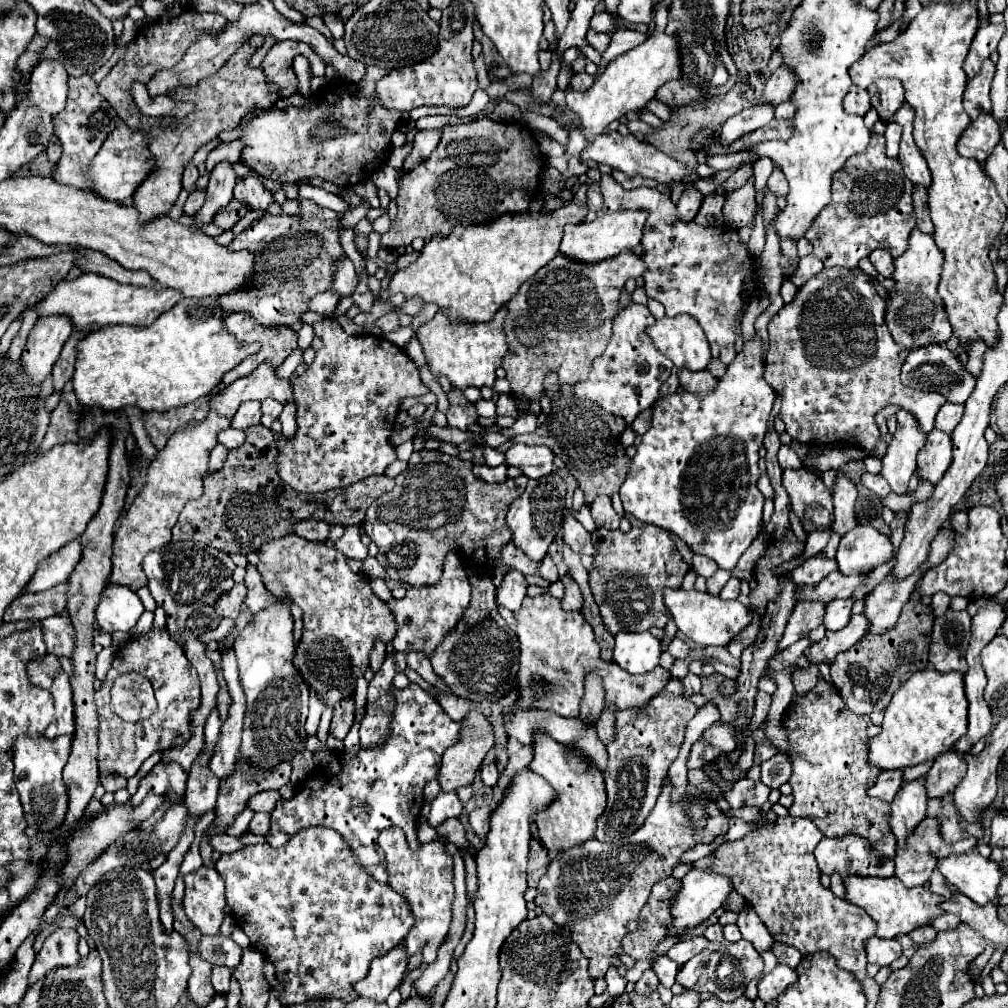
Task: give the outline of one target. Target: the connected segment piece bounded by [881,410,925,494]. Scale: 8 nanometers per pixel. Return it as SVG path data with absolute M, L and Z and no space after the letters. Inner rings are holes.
M899 410L897 412L897 432L887 448L887 454L883 458L883 470L881 476L889 482L891 492L895 494L907 494L909 478L917 470L917 452L925 444L925 434L917 430L915 418Z

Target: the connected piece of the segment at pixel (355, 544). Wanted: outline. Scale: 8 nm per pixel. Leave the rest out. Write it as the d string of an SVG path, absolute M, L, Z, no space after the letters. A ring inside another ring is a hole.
M347 526L345 534L335 542L335 548L353 560L367 558L367 546L363 546L363 542L359 538L359 526Z

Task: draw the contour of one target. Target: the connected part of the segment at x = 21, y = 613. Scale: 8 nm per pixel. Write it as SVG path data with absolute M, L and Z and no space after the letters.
M57 584L45 592L23 592L11 606L5 610L5 622L17 620L43 620L47 617L58 615L67 606L67 588L69 584Z

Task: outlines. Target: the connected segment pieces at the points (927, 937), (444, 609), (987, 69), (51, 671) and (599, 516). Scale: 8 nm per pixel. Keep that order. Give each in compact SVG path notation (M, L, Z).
M921 926L921 928L913 930L913 932L909 932L909 938L911 938L917 946L921 946L921 944L925 944L925 942L931 942L935 936L937 936L937 932L933 930L933 926Z
M449 554L445 558L445 574L437 586L411 586L403 600L389 600L389 610L397 620L397 636L393 638L393 648L397 652L423 652L427 658L433 656L435 648L445 640L445 636L455 630L457 622L463 618L469 608L469 576L463 562Z
M985 60L981 66L981 72L967 80L967 88L963 94L963 108L975 120L983 112L991 112L991 100L989 100L989 88L995 74L995 64L991 60Z
M47 654L41 662L29 664L29 678L33 684L41 688L49 688L53 684L53 678L61 672L61 662L57 656Z
M597 496L591 504L591 516L597 524L597 528L619 528L619 520L621 516L615 512L615 508L611 506L611 498L607 496Z

